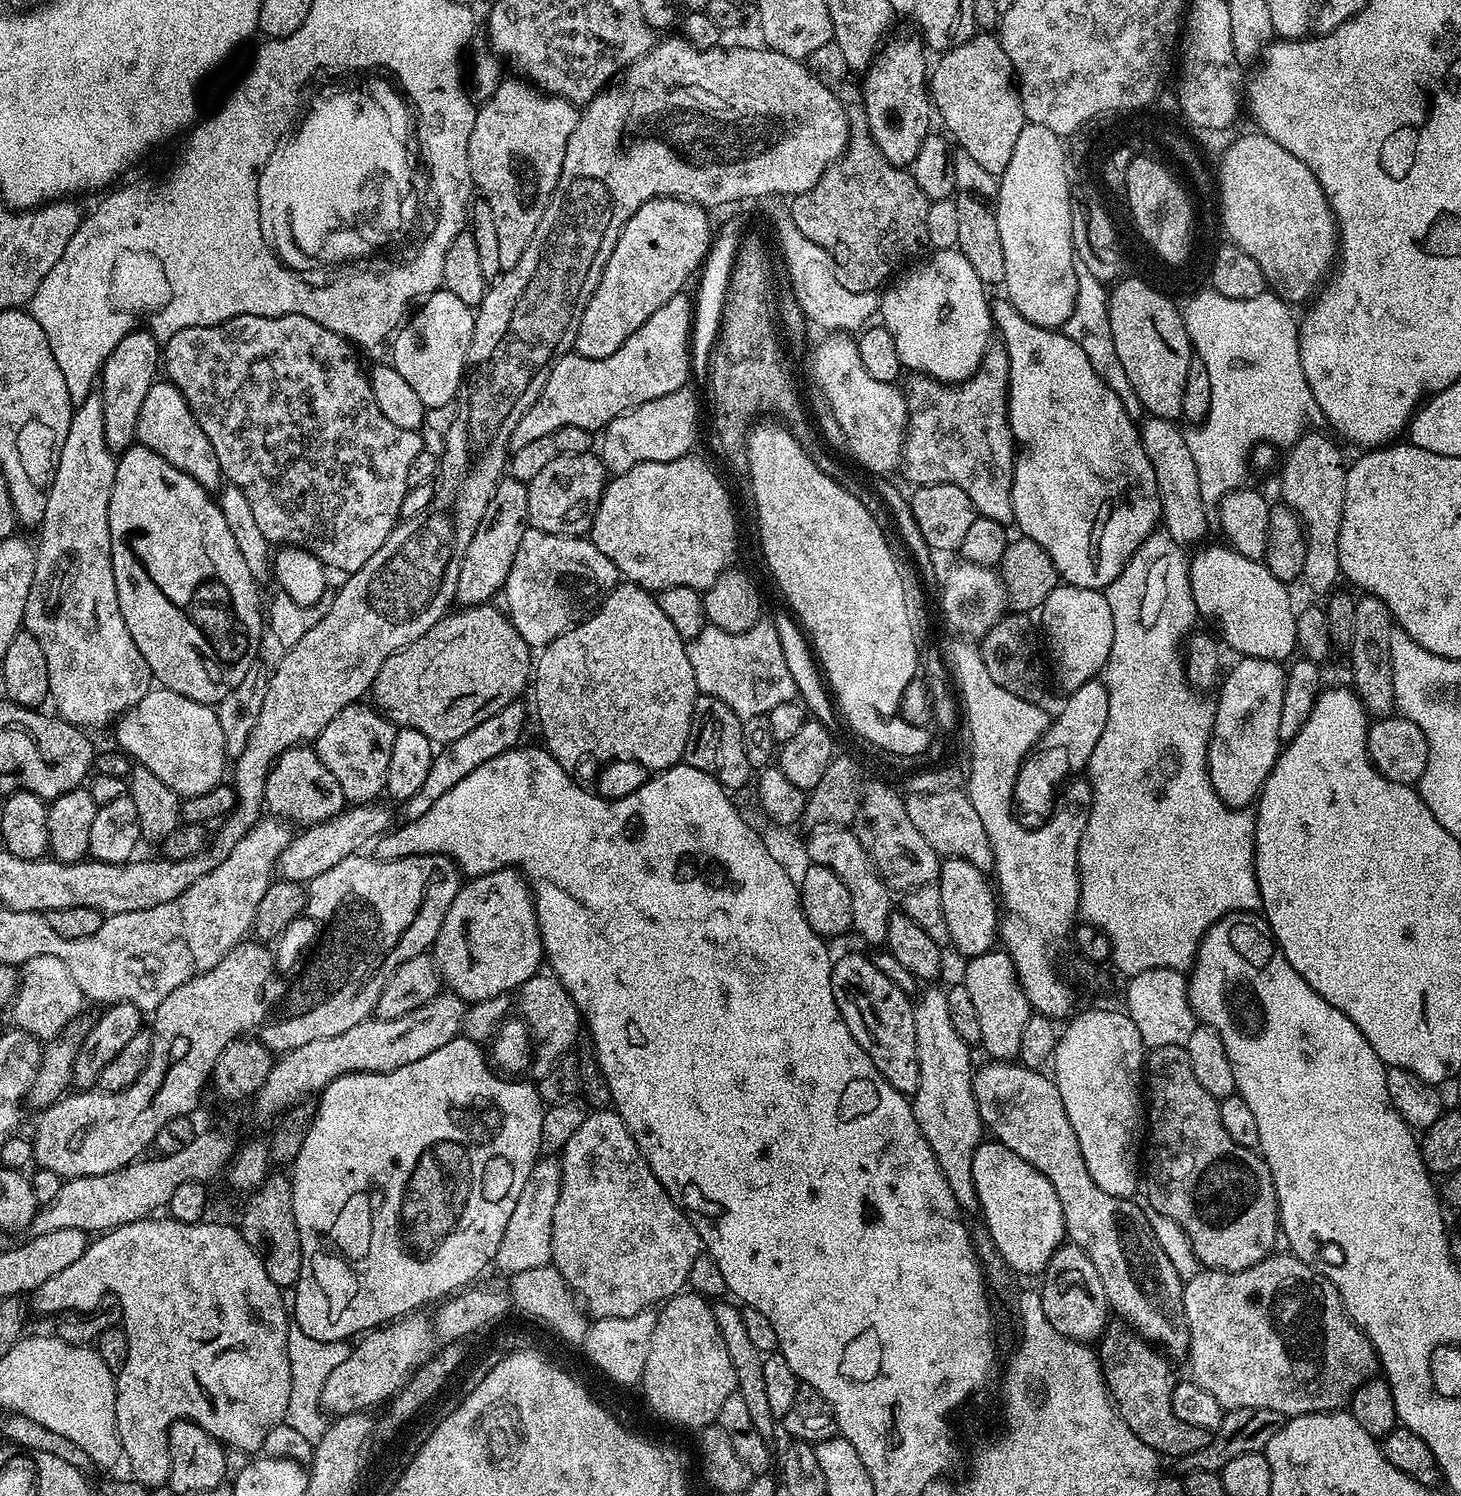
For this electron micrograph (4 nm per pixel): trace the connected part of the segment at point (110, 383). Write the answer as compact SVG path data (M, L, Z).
M133 330L114 346L110 358L106 358L103 370L98 377L98 395L102 402L102 427L106 430L106 446L114 454L124 452L130 445L137 443L136 431L138 430L138 414L142 414L142 402L146 399L146 390L155 384L158 379L158 369L162 364L162 348L151 331L140 332Z

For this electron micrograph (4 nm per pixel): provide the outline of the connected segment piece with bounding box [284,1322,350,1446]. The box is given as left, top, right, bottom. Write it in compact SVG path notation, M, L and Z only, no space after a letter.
M295 1323L288 1325L288 1361L290 1362L290 1402L286 1406L284 1420L298 1430L298 1434L303 1434L309 1442L315 1446L326 1434L330 1423L329 1417L323 1408L320 1407L322 1398L322 1388L326 1386L326 1378L330 1378L330 1373L342 1362L346 1362L350 1348L343 1340L334 1342L318 1342L310 1338Z

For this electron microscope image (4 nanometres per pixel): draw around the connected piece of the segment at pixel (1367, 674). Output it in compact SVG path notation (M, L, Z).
M1361 595L1354 606L1354 626L1346 645L1352 663L1351 687L1364 703L1365 712L1380 718L1394 708L1394 682L1390 666L1390 630L1394 627L1392 612L1377 596Z

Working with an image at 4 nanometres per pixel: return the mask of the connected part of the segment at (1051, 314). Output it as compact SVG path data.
M1025 123L1022 134L1018 134L1018 143L1014 146L1014 154L1010 157L1006 170L999 176L998 187L994 192L994 197L996 196L994 211L998 222L998 234L1002 238L1002 254L1006 257L1006 278L1002 285L1003 291L1008 291L1005 292L1006 299L1016 307L1018 314L1022 314L1022 318L1026 318L1031 324L1037 324L1043 328L1053 330L1059 329L1066 322L1066 318L1070 318L1070 314L1074 310L1074 298L1078 294L1078 282L1074 274L1074 265L1078 261L1076 253L1072 250L1072 197L1074 192L1073 189L1068 189L1068 172L1070 172L1070 168L1064 162L1065 149L1065 141L1058 134L1054 134L1054 130L1046 130L1046 126Z

